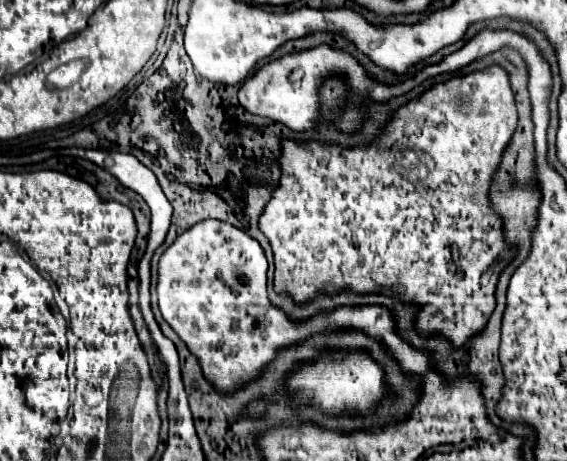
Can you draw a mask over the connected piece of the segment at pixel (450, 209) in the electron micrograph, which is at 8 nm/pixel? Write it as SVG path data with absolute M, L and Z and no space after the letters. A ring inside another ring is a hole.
M491 67L487 71L473 73L473 75L467 75L463 79L451 79L449 83L439 83L433 89L429 89L425 95L421 95L421 99L415 99L409 105L401 107L397 111L397 115L393 117L391 125L387 127L387 133L379 141L375 141L373 145L355 147L355 149L341 149L339 145L283 141L281 185L277 187L277 193L273 193L273 201L269 201L269 205L263 211L265 215L261 215L261 221L259 221L261 231L271 241L273 255L277 253L275 255L275 291L277 293L289 293L297 303L313 299L319 291L333 293L333 291L339 291L345 287L353 289L357 293L371 293L371 291L389 293L389 295L401 297L403 301L415 301L417 305L425 307L425 309L421 309L421 313L417 317L419 333L427 335L427 333L437 331L437 333L443 333L445 337L449 337L455 347L463 345L471 335L479 333L485 327L489 313L495 309L497 277L499 277L501 269L511 259L509 249L507 249L505 239L503 239L503 233L501 233L501 221L489 209L487 189L489 189L489 177L495 171L495 167L501 159L501 153L515 131L515 125L517 125L517 109L515 109L515 99L513 99L513 91L509 87L507 73L501 67Z

